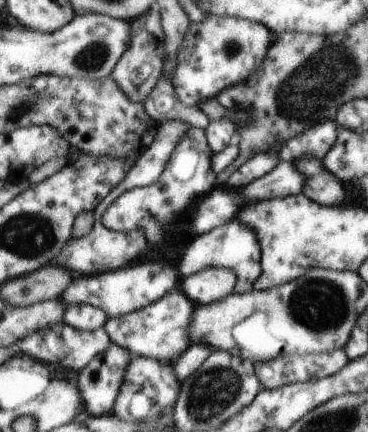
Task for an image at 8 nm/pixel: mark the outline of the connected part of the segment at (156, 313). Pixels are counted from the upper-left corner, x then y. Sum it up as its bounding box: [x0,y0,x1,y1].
[104,287,196,366]

